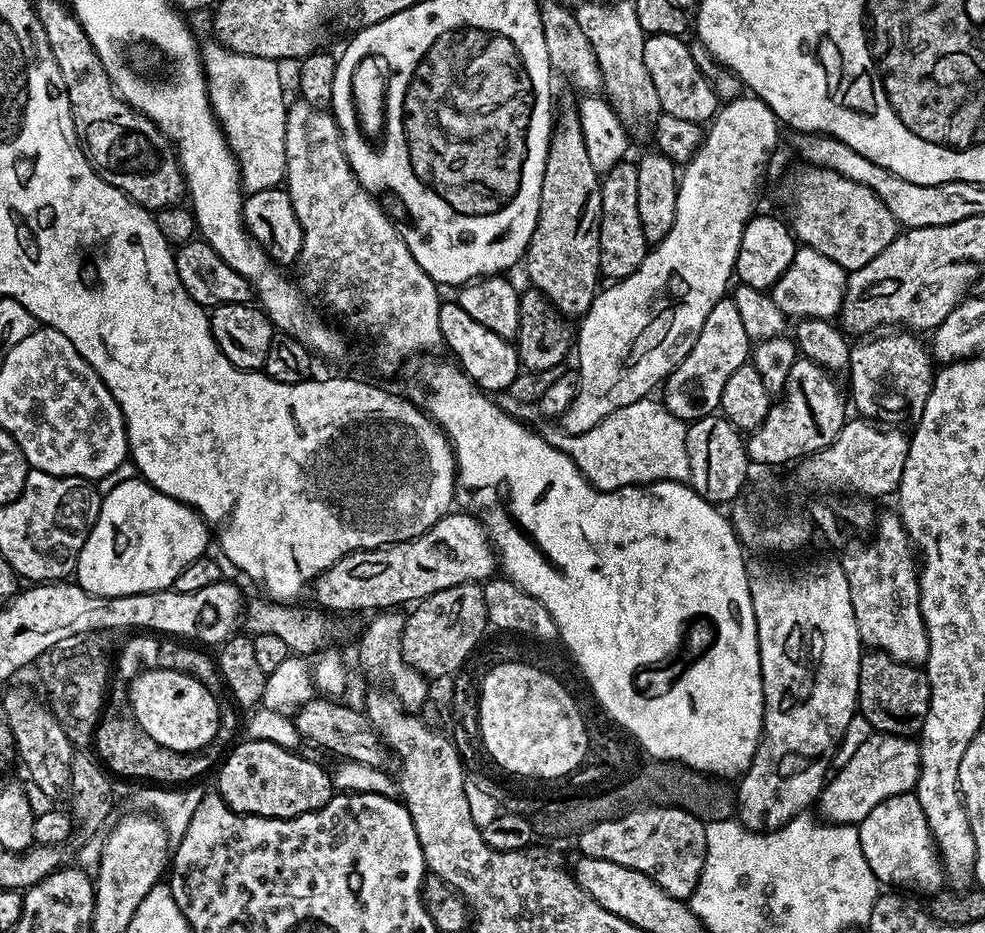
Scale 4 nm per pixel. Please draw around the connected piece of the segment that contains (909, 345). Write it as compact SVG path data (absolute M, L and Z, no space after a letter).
M888 330L865 340L868 340L865 344L851 345L852 353L846 369L846 376L852 379L851 407L853 404L863 419L873 422L879 421L881 419L879 416L900 416L903 412L912 416L911 418L918 418L926 406L926 398L932 389L934 375L934 361L929 349L925 345L924 348L920 345L921 337L908 330Z

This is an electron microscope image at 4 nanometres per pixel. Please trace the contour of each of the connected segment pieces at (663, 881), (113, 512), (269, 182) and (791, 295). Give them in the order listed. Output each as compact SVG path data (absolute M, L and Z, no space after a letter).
M637 808L617 820L598 822L578 837L579 855L606 858L618 866L630 866L646 874L666 894L685 902L691 901L706 862L706 830L694 814L681 808Z
M143 478L135 479L124 480L103 493L98 518L78 554L75 583L95 596L129 596L171 589L186 565L209 551L210 529L196 509L162 494Z
M219 42L203 45L202 71L206 77L208 101L212 104L212 115L220 124L223 136L228 140L231 152L236 155L238 180L245 193L279 188L285 183L286 162L286 118L288 104L284 100L284 84L280 81L281 65L274 60L254 58L250 54L238 54Z
M800 246L782 278L778 278L776 285L770 289L770 295L785 318L832 320L840 315L847 281L848 272L838 266L838 262L830 262L830 258L826 258L826 254L818 254L818 250Z

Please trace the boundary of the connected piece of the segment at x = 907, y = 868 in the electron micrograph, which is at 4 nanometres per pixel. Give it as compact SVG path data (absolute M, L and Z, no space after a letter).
M898 794L880 802L858 827L862 854L866 854L866 862L870 862L870 870L874 870L881 885L920 898L935 897L945 887L944 867L940 865L932 831L915 794Z

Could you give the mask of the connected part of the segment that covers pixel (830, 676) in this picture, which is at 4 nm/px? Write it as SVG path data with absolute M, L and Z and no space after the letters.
M752 558L752 561L746 564L748 570L748 598L754 606L754 618L756 619L756 654L758 657L758 670L762 674L762 690L764 691L764 730L762 739L756 745L756 757L751 760L746 771L739 777L738 780L738 819L745 828L749 828L752 832L772 832L776 828L781 828L783 824L789 824L794 817L801 815L805 810L817 803L820 799L820 794L824 790L826 781L830 776L830 769L834 764L834 757L837 749L844 737L844 732L850 726L852 716L857 715L858 705L856 703L856 695L858 694L858 670L860 669L860 657L862 655L862 645L860 635L858 634L858 622L854 622L854 606L850 603L850 582L846 582L846 574L844 573L843 563L839 559L836 560L816 560L813 564L808 564L805 568L779 568L776 564L759 564L759 559Z

